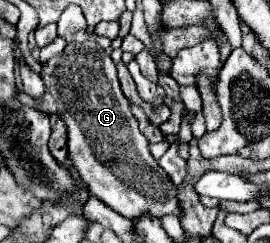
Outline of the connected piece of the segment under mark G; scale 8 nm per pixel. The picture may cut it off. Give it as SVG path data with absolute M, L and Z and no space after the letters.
M85 42L81 46L69 44L61 54L51 58L43 66L41 78L45 82L45 100L37 106L37 110L43 110L45 114L59 114L65 120L69 132L71 164L79 170L81 180L85 182L85 186L95 198L105 202L109 208L113 208L127 220L137 220L143 214L157 216L157 218L163 218L165 214L173 214L173 216L181 214L177 186L169 180L167 172L151 156L149 142L139 132L137 120L129 110L129 102L119 88L115 64L105 54L103 48L99 48L95 42Z

